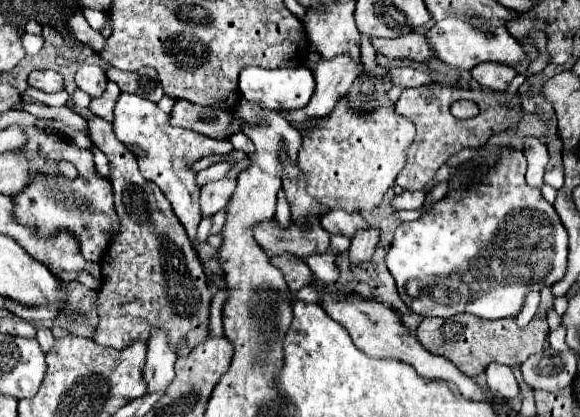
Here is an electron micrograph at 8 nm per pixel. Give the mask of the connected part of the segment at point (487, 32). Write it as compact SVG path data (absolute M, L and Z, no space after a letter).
M448 17L444 21L438 21L428 37L426 37L432 45L432 49L436 49L438 59L446 61L448 65L456 67L456 69L472 69L478 63L484 61L492 61L492 63L502 63L502 65L520 65L528 55L524 53L522 45L502 27L492 27L492 25L482 25L482 21L474 19L474 21L462 21L462 19L454 19Z

